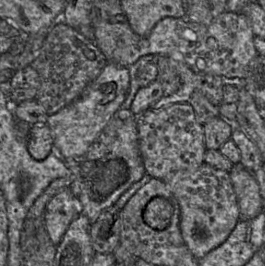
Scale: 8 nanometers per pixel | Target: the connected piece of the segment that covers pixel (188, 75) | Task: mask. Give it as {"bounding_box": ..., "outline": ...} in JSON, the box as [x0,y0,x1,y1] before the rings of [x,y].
{"bounding_box":[151,56,225,124],"outline":[[[157,56],[158,71],[173,69],[181,80],[180,88],[173,94],[164,96],[151,105],[158,110],[174,103],[189,103],[200,124],[219,116],[223,100],[225,79],[218,75],[195,73],[186,63],[168,56]]]}

